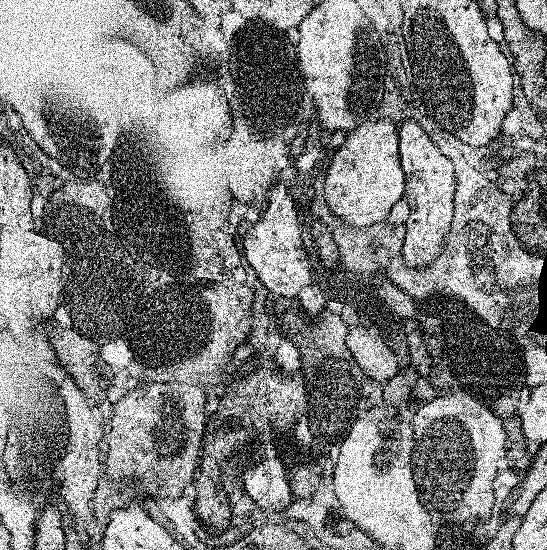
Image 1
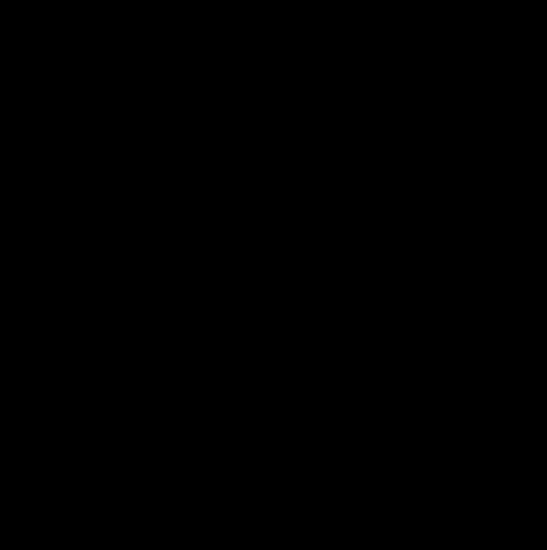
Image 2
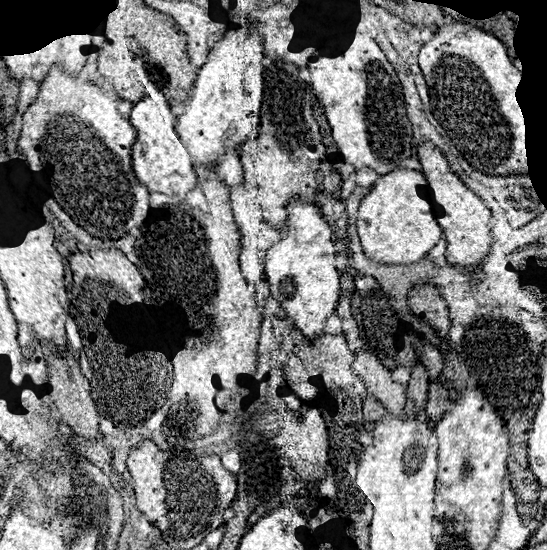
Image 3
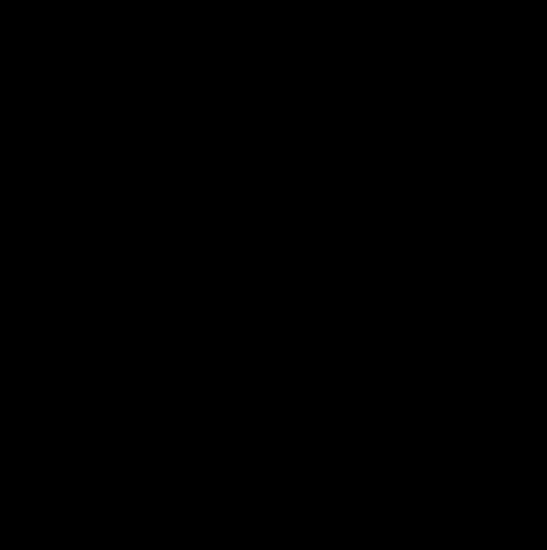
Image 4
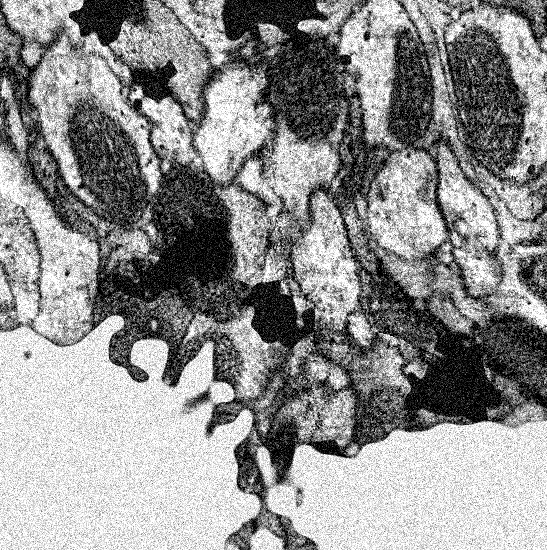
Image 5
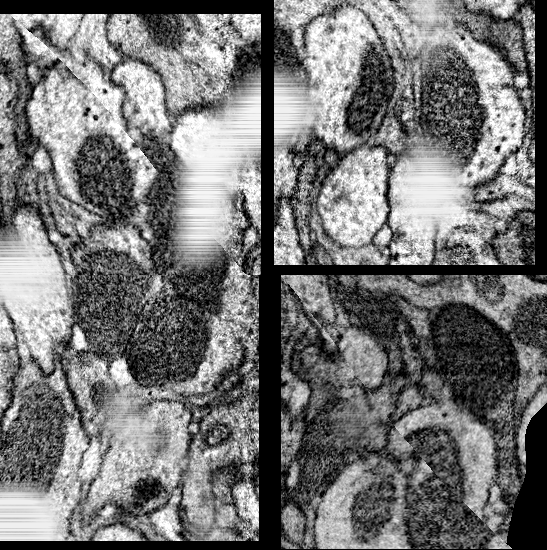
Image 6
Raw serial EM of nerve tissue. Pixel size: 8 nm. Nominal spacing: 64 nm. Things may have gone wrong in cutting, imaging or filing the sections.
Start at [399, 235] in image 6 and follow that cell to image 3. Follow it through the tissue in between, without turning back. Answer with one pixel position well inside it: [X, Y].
[461, 213]

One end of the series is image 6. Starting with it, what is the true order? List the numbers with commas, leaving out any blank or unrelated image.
6, 1, 5, 3

